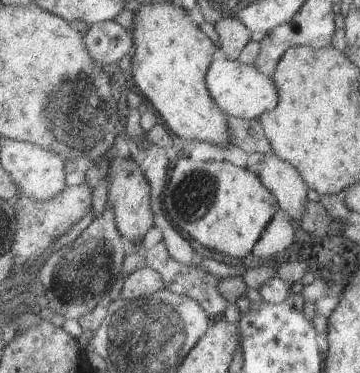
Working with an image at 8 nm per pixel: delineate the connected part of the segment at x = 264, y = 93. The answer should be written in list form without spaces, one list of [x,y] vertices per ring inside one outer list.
[[[209,22],[202,23],[199,28],[219,48],[219,52],[215,55],[213,63],[209,65],[207,73],[205,73],[205,85],[209,95],[213,97],[213,101],[217,103],[217,107],[225,113],[226,116],[233,116],[244,120],[258,118],[259,115],[273,111],[279,103],[279,93],[277,93],[277,85],[273,83],[271,76],[263,75],[253,64],[243,64],[238,60],[229,61],[220,53],[221,43],[220,37],[214,27]]]

